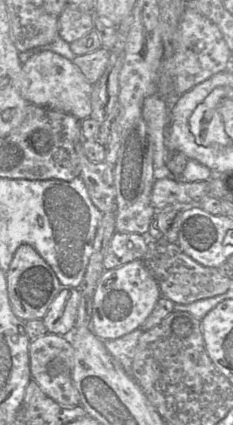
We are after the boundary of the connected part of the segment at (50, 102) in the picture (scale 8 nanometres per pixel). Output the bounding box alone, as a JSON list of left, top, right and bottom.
[22,50,93,121]

